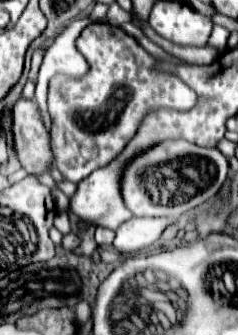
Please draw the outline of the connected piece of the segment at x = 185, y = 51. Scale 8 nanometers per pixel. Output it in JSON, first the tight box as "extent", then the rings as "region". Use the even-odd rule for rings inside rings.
{"extent":[143,21,219,65],"region":[[[145,21],[145,27],[143,27],[145,35],[157,43],[159,47],[163,47],[169,55],[173,57],[179,57],[179,59],[185,59],[187,63],[199,63],[199,65],[209,65],[213,63],[217,57],[219,57],[219,51],[211,45],[203,45],[203,47],[193,47],[193,45],[177,45],[177,43],[171,43],[167,39],[163,39],[161,35],[157,35],[153,31],[153,27]]]}

